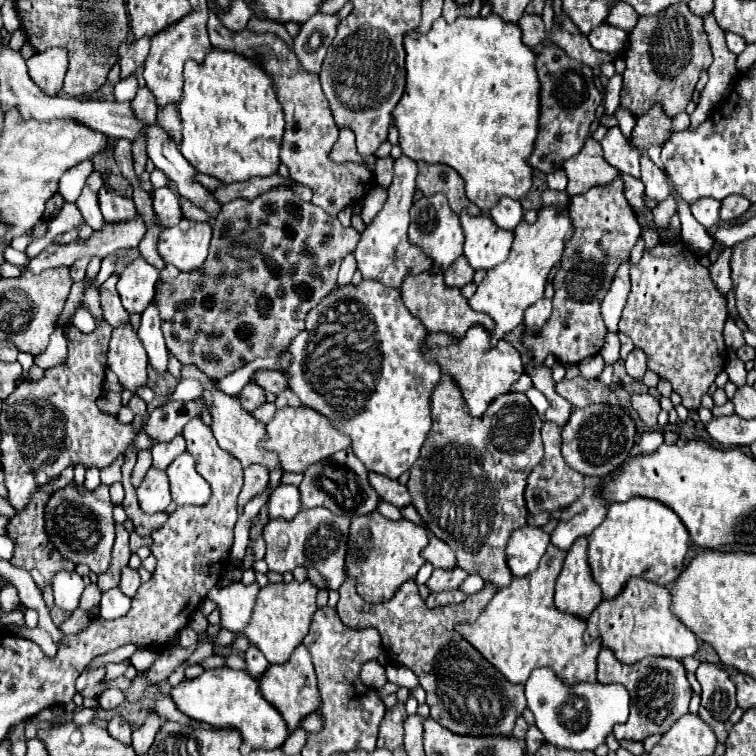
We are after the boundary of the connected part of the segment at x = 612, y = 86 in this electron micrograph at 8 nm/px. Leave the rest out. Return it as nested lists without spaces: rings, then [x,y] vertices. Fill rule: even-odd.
[[[614,74],[612,78],[606,80],[606,112],[614,114],[618,100],[620,100],[620,90],[622,90],[622,76]]]

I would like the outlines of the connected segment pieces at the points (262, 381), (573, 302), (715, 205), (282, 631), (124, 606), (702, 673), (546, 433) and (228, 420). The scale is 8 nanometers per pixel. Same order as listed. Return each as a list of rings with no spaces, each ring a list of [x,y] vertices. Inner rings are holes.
[[[256,370],[254,372],[254,382],[258,386],[262,386],[264,390],[274,392],[274,394],[278,394],[278,392],[288,388],[286,378],[280,372],[272,372],[272,370]]]
[[[616,178],[606,186],[594,186],[586,194],[570,198],[570,216],[574,222],[574,236],[564,246],[560,270],[554,276],[552,316],[538,334],[524,336],[524,346],[538,362],[554,354],[562,364],[578,364],[582,358],[594,356],[602,350],[606,324],[600,314],[600,304],[608,294],[614,274],[622,262],[630,258],[630,250],[640,238],[640,224],[634,208],[624,198],[624,180]]]
[[[702,198],[700,202],[694,202],[690,206],[694,218],[704,226],[704,228],[712,228],[718,224],[720,220],[720,200],[714,198]]]
[[[278,582],[278,584],[268,584],[258,592],[258,602],[252,614],[250,624],[244,628],[244,636],[260,646],[262,654],[266,656],[266,660],[270,664],[284,664],[290,654],[294,652],[294,648],[304,640],[304,636],[308,634],[308,626],[312,622],[312,614],[318,610],[316,606],[316,594],[318,588],[310,582]]]
[[[112,588],[102,594],[100,600],[100,616],[104,620],[116,620],[130,610],[130,598],[120,592],[120,588]]]
[[[702,662],[696,670],[696,678],[702,686],[702,706],[720,722],[726,722],[736,708],[736,688],[730,674],[720,664]]]
[[[544,422],[542,426],[542,440],[544,440],[544,458],[542,462],[532,470],[528,476],[528,486],[526,486],[526,506],[528,512],[534,516],[542,510],[558,510],[570,506],[580,494],[584,492],[584,476],[576,470],[572,470],[566,462],[564,456],[560,454],[560,430],[552,422]]]
[[[182,366],[180,370],[182,378],[194,378],[194,380],[200,380],[204,384],[204,394],[202,398],[206,402],[212,402],[210,406],[210,414],[212,414],[212,432],[220,444],[220,448],[224,448],[226,452],[230,454],[236,454],[236,458],[242,462],[242,466],[250,466],[250,464],[262,464],[266,468],[274,468],[278,466],[278,458],[276,454],[272,454],[270,450],[264,450],[262,442],[264,442],[264,430],[266,430],[266,424],[262,424],[260,420],[256,420],[252,416],[252,412],[246,412],[238,398],[236,396],[230,396],[226,392],[222,392],[218,388],[218,380],[214,378],[208,378],[202,370],[196,370],[194,366]]]

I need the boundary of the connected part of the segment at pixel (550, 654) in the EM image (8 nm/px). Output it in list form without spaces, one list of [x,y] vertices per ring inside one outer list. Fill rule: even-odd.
[[[548,546],[538,570],[528,576],[514,578],[510,586],[498,590],[480,616],[470,624],[458,624],[460,632],[480,654],[494,664],[510,682],[524,684],[534,668],[550,666],[568,684],[596,682],[596,656],[600,650],[600,638],[584,644],[586,618],[572,616],[554,606],[556,578],[564,566],[564,550]]]

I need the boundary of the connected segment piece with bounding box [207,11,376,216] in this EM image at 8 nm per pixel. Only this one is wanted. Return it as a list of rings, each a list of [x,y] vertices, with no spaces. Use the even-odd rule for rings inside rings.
[[[212,11],[209,12],[207,30],[212,46],[224,48],[224,50],[234,50],[242,56],[260,56],[268,74],[274,76],[278,100],[280,100],[280,104],[284,108],[284,116],[286,116],[286,132],[284,132],[282,148],[280,148],[280,160],[288,166],[290,176],[296,182],[308,186],[314,192],[312,204],[324,208],[332,216],[336,216],[340,210],[360,202],[376,186],[376,178],[374,178],[374,172],[368,170],[364,164],[332,162],[330,150],[336,144],[338,126],[334,124],[334,118],[332,118],[328,102],[322,94],[318,76],[306,72],[300,66],[296,54],[290,50],[290,46],[276,34],[226,30],[226,26],[222,26],[220,18]]]

